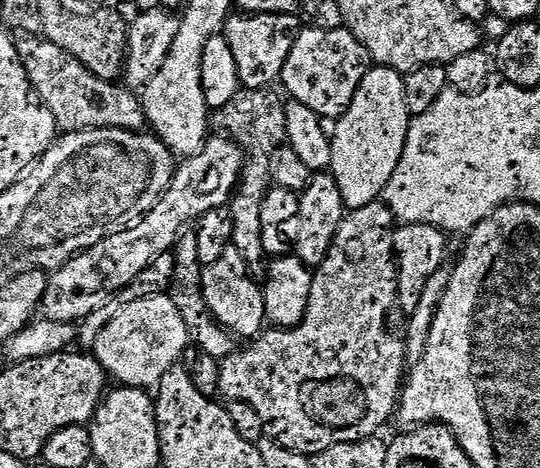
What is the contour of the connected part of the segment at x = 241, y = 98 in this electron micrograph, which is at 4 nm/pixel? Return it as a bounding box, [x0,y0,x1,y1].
[212,86,288,278]

